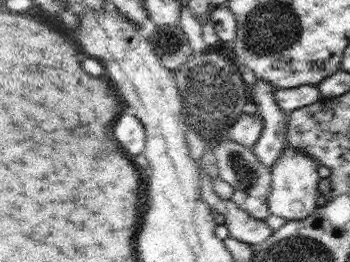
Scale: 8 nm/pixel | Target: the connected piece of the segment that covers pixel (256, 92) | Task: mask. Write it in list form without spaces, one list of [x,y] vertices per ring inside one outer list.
[[[255,78],[255,84],[251,86],[249,94],[251,94],[249,98],[255,104],[259,104],[257,110],[263,120],[263,132],[251,150],[257,154],[257,158],[263,164],[273,166],[279,160],[287,142],[285,138],[287,136],[287,112],[275,102],[275,86],[271,86],[269,82]]]

